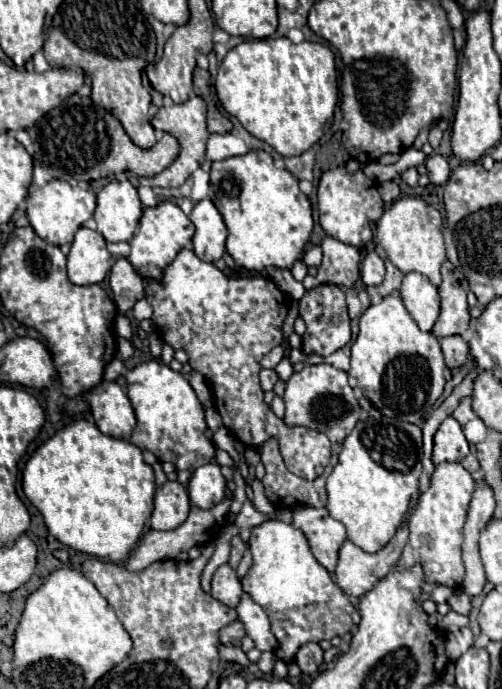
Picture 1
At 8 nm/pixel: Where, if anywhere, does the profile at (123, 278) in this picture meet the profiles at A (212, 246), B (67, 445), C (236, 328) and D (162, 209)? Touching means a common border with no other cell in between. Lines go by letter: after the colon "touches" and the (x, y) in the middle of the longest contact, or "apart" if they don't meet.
A: apart
B: apart
C: touches (143, 288)
D: touches (134, 267)

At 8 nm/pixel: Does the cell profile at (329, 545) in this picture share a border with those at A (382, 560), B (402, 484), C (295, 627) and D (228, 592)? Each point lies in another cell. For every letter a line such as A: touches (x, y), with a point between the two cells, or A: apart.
A: touches (337, 556)
B: touches (337, 521)
C: touches (310, 549)
D: apart

